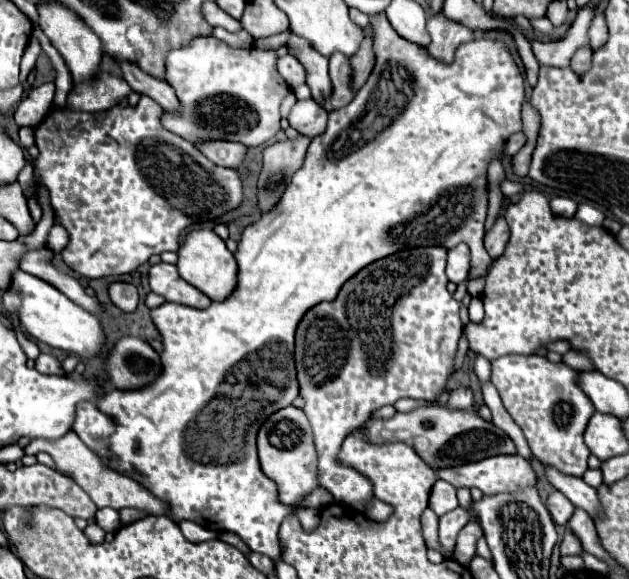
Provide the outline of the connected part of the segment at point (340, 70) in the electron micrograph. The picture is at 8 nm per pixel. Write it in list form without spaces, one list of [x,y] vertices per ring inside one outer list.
[[[342,53],[330,55],[330,79],[332,79],[332,93],[328,99],[320,103],[326,111],[334,111],[348,105],[356,95],[352,91],[352,65],[348,57],[344,57]]]

